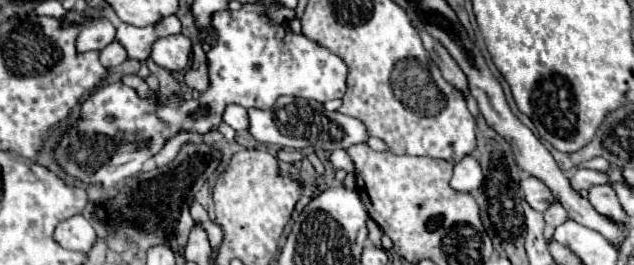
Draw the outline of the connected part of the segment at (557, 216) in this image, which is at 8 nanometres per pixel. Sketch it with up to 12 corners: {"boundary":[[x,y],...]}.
{"boundary":[[560,203],[544,213],[544,239],[550,241],[554,227],[568,219]]}

